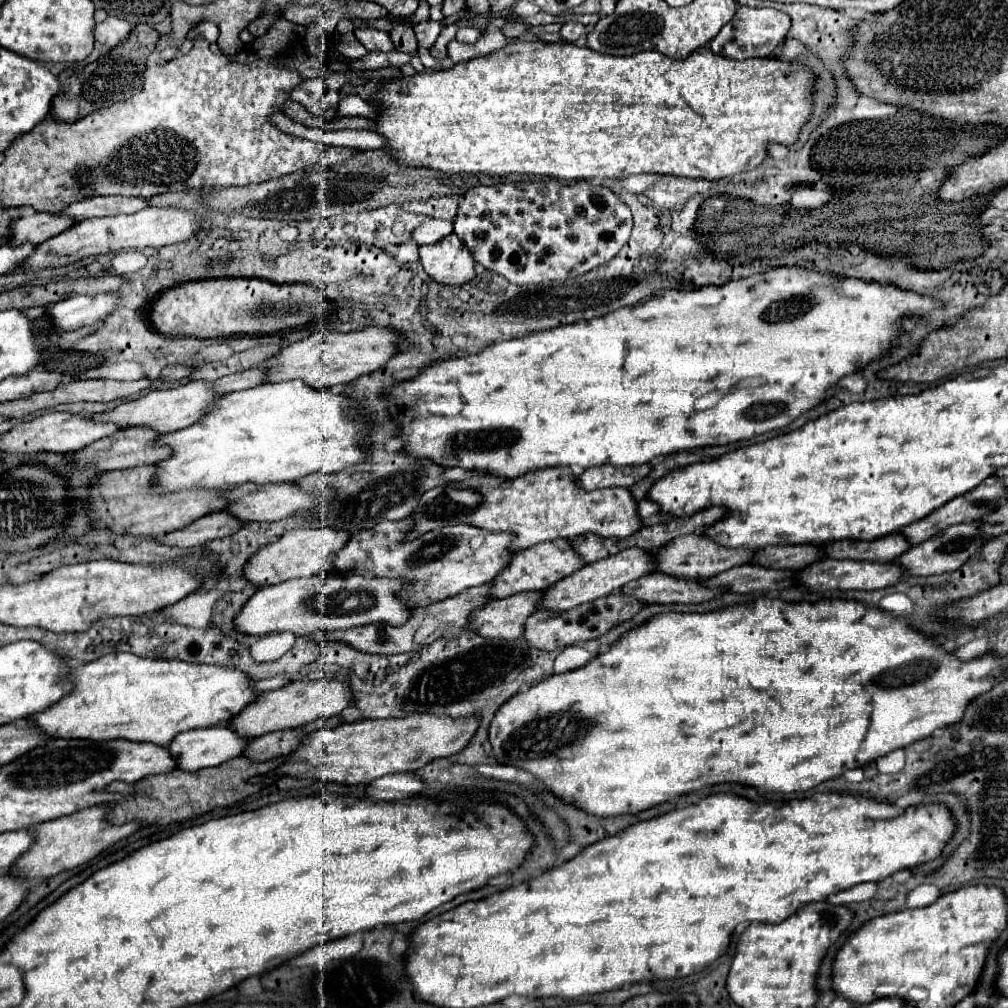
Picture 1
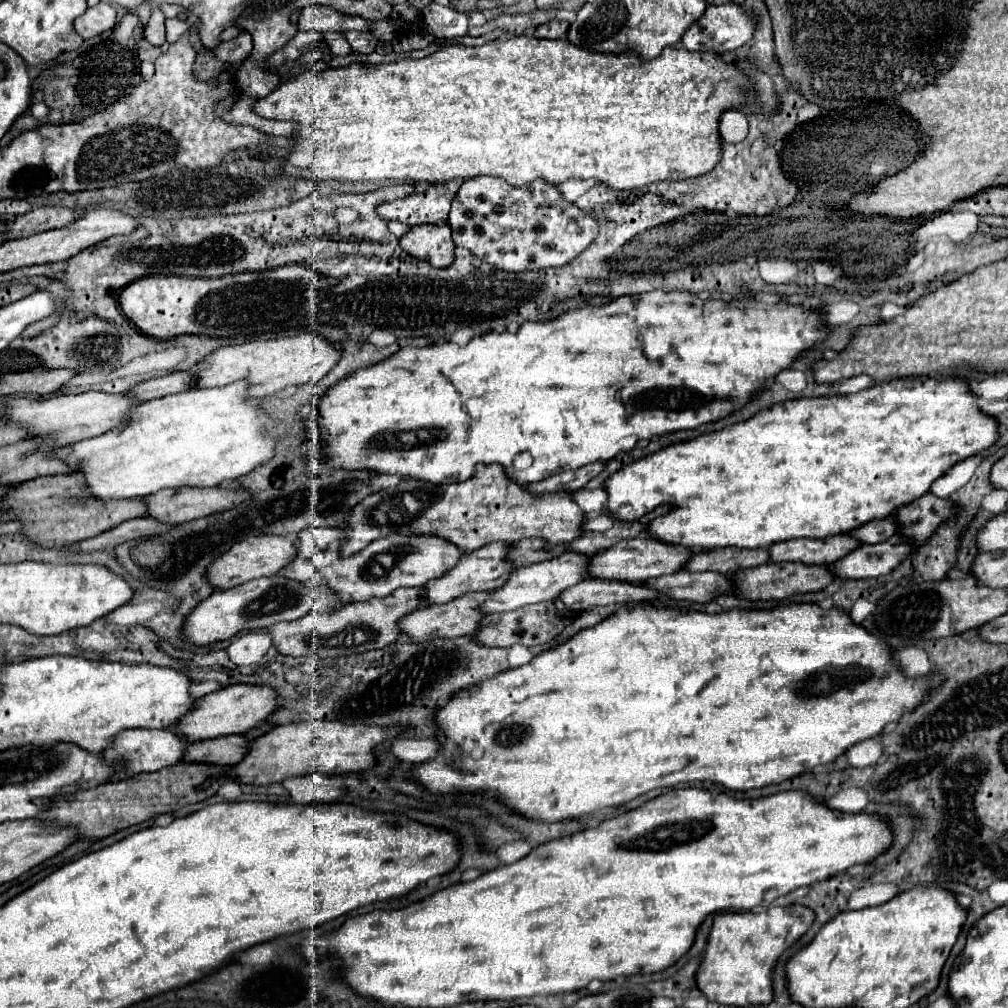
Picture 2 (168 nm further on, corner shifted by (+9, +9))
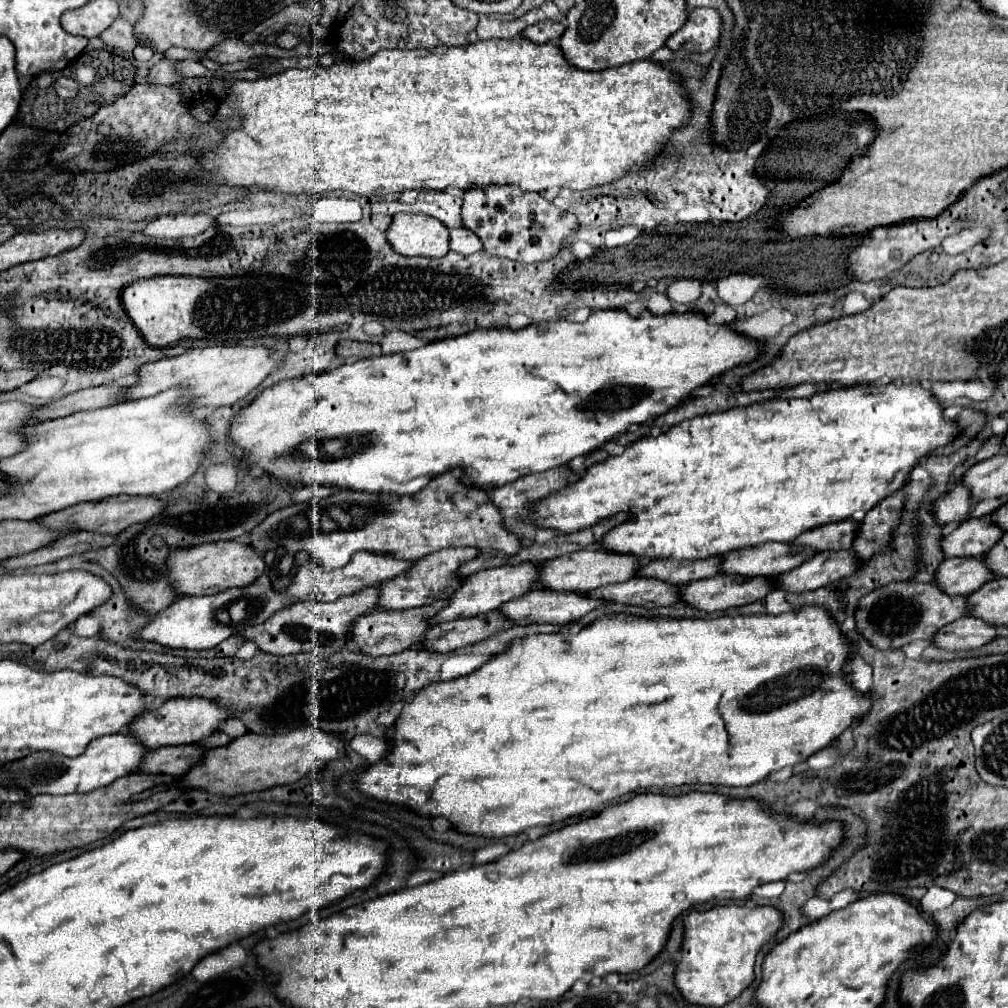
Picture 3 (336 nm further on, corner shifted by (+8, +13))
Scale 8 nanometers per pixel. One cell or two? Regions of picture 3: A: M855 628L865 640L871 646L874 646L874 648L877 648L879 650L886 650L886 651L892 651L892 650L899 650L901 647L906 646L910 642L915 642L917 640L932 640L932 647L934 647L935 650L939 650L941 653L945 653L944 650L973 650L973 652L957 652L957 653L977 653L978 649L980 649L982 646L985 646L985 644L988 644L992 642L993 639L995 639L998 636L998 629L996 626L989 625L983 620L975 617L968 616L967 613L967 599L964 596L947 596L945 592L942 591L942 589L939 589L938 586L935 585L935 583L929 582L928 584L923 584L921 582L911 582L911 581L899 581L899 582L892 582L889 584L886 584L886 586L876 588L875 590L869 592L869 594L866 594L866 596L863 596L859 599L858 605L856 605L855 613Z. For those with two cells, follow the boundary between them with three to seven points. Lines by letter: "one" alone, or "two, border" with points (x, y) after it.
A: two, border (967, 616), (964, 615), (946, 623), (931, 637), (932, 639)

